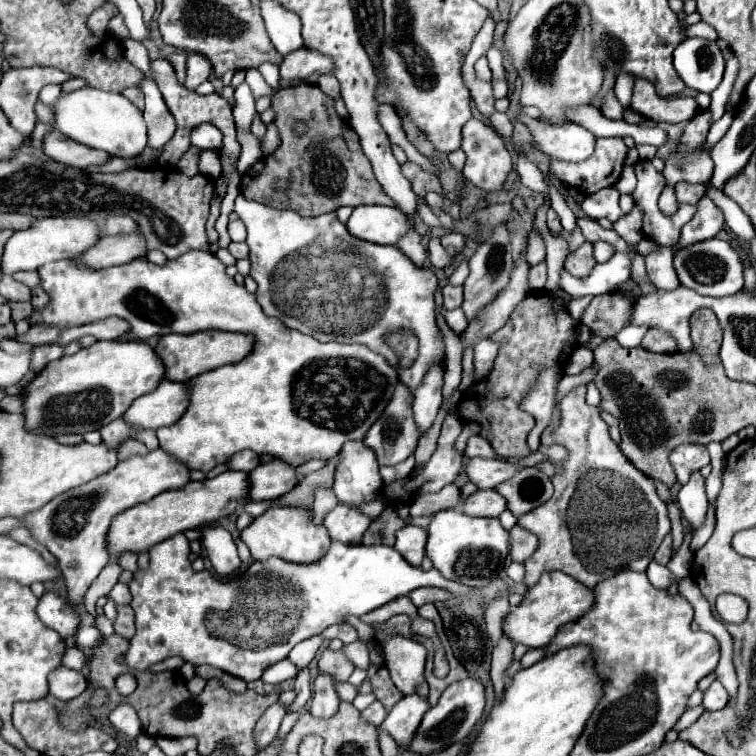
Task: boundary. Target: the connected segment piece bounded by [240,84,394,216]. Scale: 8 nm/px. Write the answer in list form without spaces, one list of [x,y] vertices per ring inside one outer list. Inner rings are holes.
[[[302,84],[294,88],[280,88],[272,96],[272,110],[276,112],[274,124],[282,142],[274,154],[262,156],[248,172],[242,174],[240,190],[244,198],[262,202],[272,208],[296,210],[300,216],[320,216],[334,212],[340,206],[394,206],[394,200],[386,198],[382,186],[378,186],[372,164],[364,156],[358,142],[358,134],[348,126],[346,120],[336,114],[332,98],[328,98],[318,86]],[[298,120],[308,124],[308,132],[302,136],[292,132],[292,126]],[[320,148],[328,148],[330,152],[326,150],[322,154]],[[304,150],[312,150],[312,162],[304,162]],[[334,150],[338,152],[336,156]]]

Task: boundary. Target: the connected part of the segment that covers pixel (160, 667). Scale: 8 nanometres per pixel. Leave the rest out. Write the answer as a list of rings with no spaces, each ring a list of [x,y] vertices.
[[[171,657],[166,659],[165,661],[153,665],[150,667],[150,672],[158,673],[164,670],[175,671],[178,670],[184,664],[184,660],[180,657]]]

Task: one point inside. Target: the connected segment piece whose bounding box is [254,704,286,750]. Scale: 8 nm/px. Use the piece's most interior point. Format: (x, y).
(269, 722)

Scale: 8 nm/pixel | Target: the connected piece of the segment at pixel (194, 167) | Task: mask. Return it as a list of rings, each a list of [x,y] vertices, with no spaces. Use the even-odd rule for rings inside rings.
[[[190,146],[188,152],[178,160],[176,168],[180,174],[186,174],[186,176],[196,176],[198,174],[198,148],[196,146]]]

